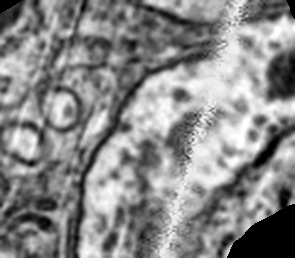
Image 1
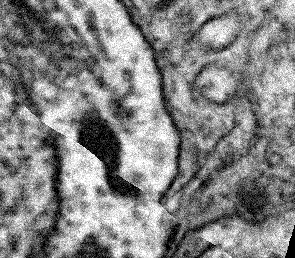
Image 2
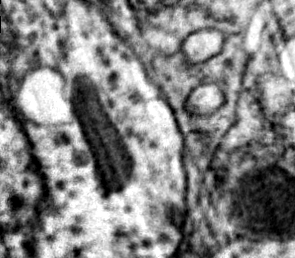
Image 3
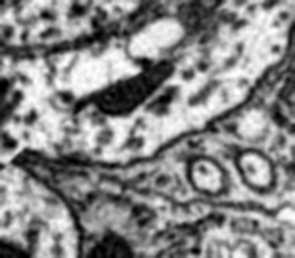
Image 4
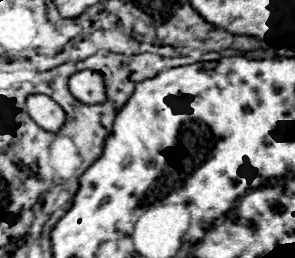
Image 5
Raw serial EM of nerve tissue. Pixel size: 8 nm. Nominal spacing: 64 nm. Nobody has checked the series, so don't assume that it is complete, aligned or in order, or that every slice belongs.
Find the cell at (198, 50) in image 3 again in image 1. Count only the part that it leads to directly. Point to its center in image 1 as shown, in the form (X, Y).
(23, 144)

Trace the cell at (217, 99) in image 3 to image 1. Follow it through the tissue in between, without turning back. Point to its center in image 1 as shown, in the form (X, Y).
(60, 108)

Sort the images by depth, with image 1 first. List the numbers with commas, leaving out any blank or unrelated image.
1, 2, 4, 5, 3

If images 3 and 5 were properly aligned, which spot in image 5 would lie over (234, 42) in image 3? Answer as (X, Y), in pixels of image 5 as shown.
(32, 88)

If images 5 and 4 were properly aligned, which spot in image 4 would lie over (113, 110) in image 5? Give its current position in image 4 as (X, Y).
(181, 144)

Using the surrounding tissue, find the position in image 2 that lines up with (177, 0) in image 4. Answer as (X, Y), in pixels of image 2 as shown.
(8, 42)

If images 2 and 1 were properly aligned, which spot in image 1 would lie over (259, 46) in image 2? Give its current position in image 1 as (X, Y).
(12, 99)

